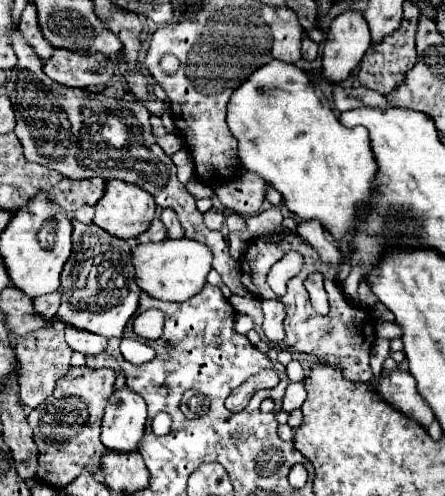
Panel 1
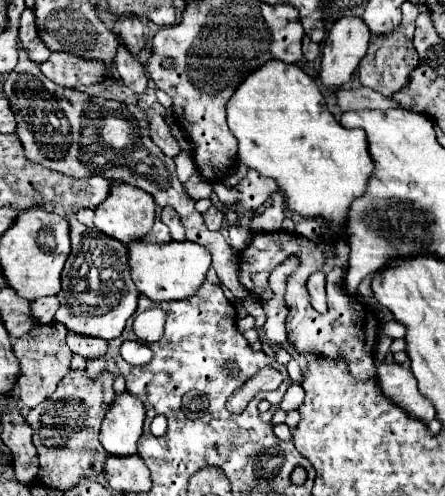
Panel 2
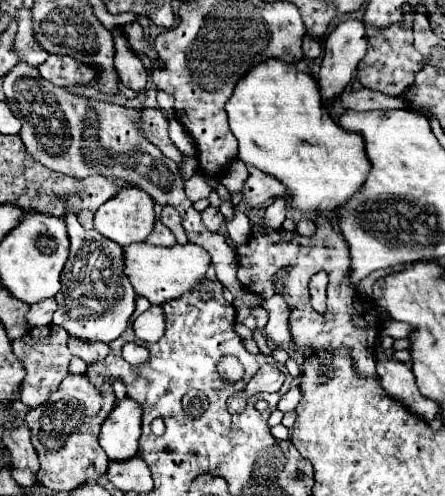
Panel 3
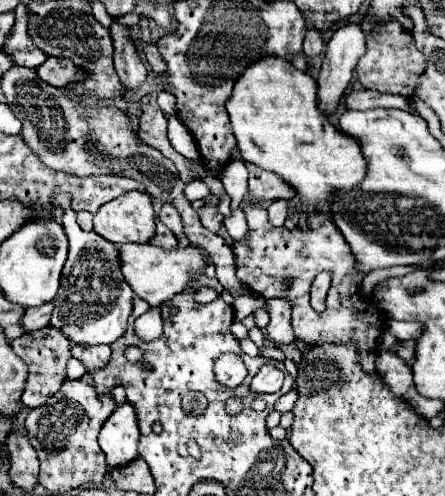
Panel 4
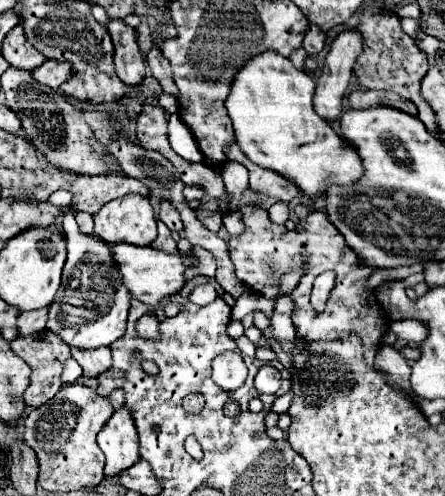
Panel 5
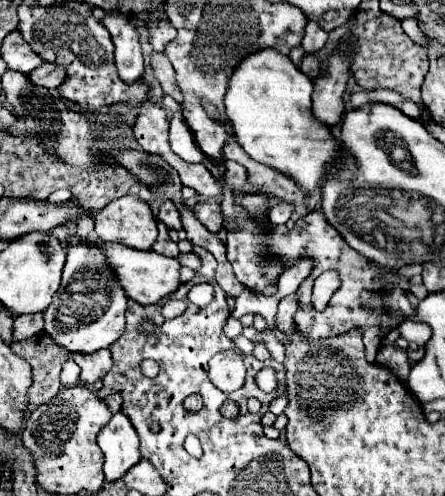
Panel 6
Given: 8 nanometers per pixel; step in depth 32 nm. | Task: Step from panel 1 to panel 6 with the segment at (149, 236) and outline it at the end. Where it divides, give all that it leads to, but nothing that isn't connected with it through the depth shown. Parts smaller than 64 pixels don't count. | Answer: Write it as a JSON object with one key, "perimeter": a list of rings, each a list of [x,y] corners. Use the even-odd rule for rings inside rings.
{"perimeter":[[[158,222],[158,240],[154,242],[154,250],[156,252],[162,252],[162,254],[166,254],[166,256],[178,256],[180,252],[178,252],[178,246],[176,246],[176,242],[172,242],[170,240],[170,236],[168,236],[168,228],[162,224],[162,222]]]}

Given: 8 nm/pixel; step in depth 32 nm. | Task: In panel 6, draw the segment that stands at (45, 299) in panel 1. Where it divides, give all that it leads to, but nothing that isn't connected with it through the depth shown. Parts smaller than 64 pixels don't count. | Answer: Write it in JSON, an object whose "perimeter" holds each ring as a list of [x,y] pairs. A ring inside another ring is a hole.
{"perimeter":[[[44,312],[22,314],[14,320],[14,340],[24,340],[44,330]]]}

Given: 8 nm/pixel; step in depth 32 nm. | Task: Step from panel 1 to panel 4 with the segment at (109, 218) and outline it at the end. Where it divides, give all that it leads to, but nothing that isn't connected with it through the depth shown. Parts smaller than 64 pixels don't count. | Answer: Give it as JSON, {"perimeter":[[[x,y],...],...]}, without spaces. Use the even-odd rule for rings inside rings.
{"perimeter":[[[130,190],[106,202],[94,214],[94,230],[114,244],[148,242],[156,228],[152,198],[146,192]]]}

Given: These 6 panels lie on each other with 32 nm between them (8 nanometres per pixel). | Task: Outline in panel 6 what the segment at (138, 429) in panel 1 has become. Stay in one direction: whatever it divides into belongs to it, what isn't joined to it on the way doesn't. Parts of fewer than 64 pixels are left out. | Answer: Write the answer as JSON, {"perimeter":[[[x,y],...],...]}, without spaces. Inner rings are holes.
{"perimeter":[[[122,410],[116,412],[100,430],[98,446],[104,452],[106,480],[122,478],[124,472],[128,472],[140,460],[138,434]]]}

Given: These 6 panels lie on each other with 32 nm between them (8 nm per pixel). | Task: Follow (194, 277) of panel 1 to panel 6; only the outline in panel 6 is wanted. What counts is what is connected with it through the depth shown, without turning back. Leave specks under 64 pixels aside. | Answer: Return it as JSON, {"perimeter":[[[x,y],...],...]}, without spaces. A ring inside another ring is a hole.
{"perimeter":[[[100,238],[94,240],[94,244],[100,244],[100,248],[104,248],[110,268],[120,276],[120,284],[122,288],[128,292],[128,298],[148,306],[148,304],[156,304],[162,298],[166,298],[168,294],[176,292],[180,288],[180,262],[178,258],[172,256],[164,256],[160,252],[154,250],[136,250],[136,248],[128,248],[124,244],[110,244],[110,242],[102,242]]]}

